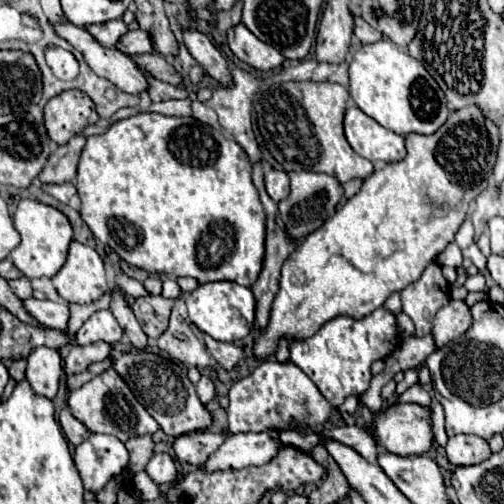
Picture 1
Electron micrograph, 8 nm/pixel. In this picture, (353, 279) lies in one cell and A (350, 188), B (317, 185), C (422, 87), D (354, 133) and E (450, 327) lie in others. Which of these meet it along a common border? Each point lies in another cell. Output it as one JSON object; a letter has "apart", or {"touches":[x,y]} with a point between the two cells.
{"A":{"touches":[351,196]},"B":{"touches":[320,226]},"C":{"touches":[429,133]},"D":{"touches":[399,159]},"E":"apart"}

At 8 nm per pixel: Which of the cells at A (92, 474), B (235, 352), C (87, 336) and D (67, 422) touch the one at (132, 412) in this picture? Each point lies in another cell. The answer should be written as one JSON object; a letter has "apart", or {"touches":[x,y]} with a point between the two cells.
{"A":{"touches":[110,434]},"B":"apart","C":"apart","D":{"touches":[78,419]}}

